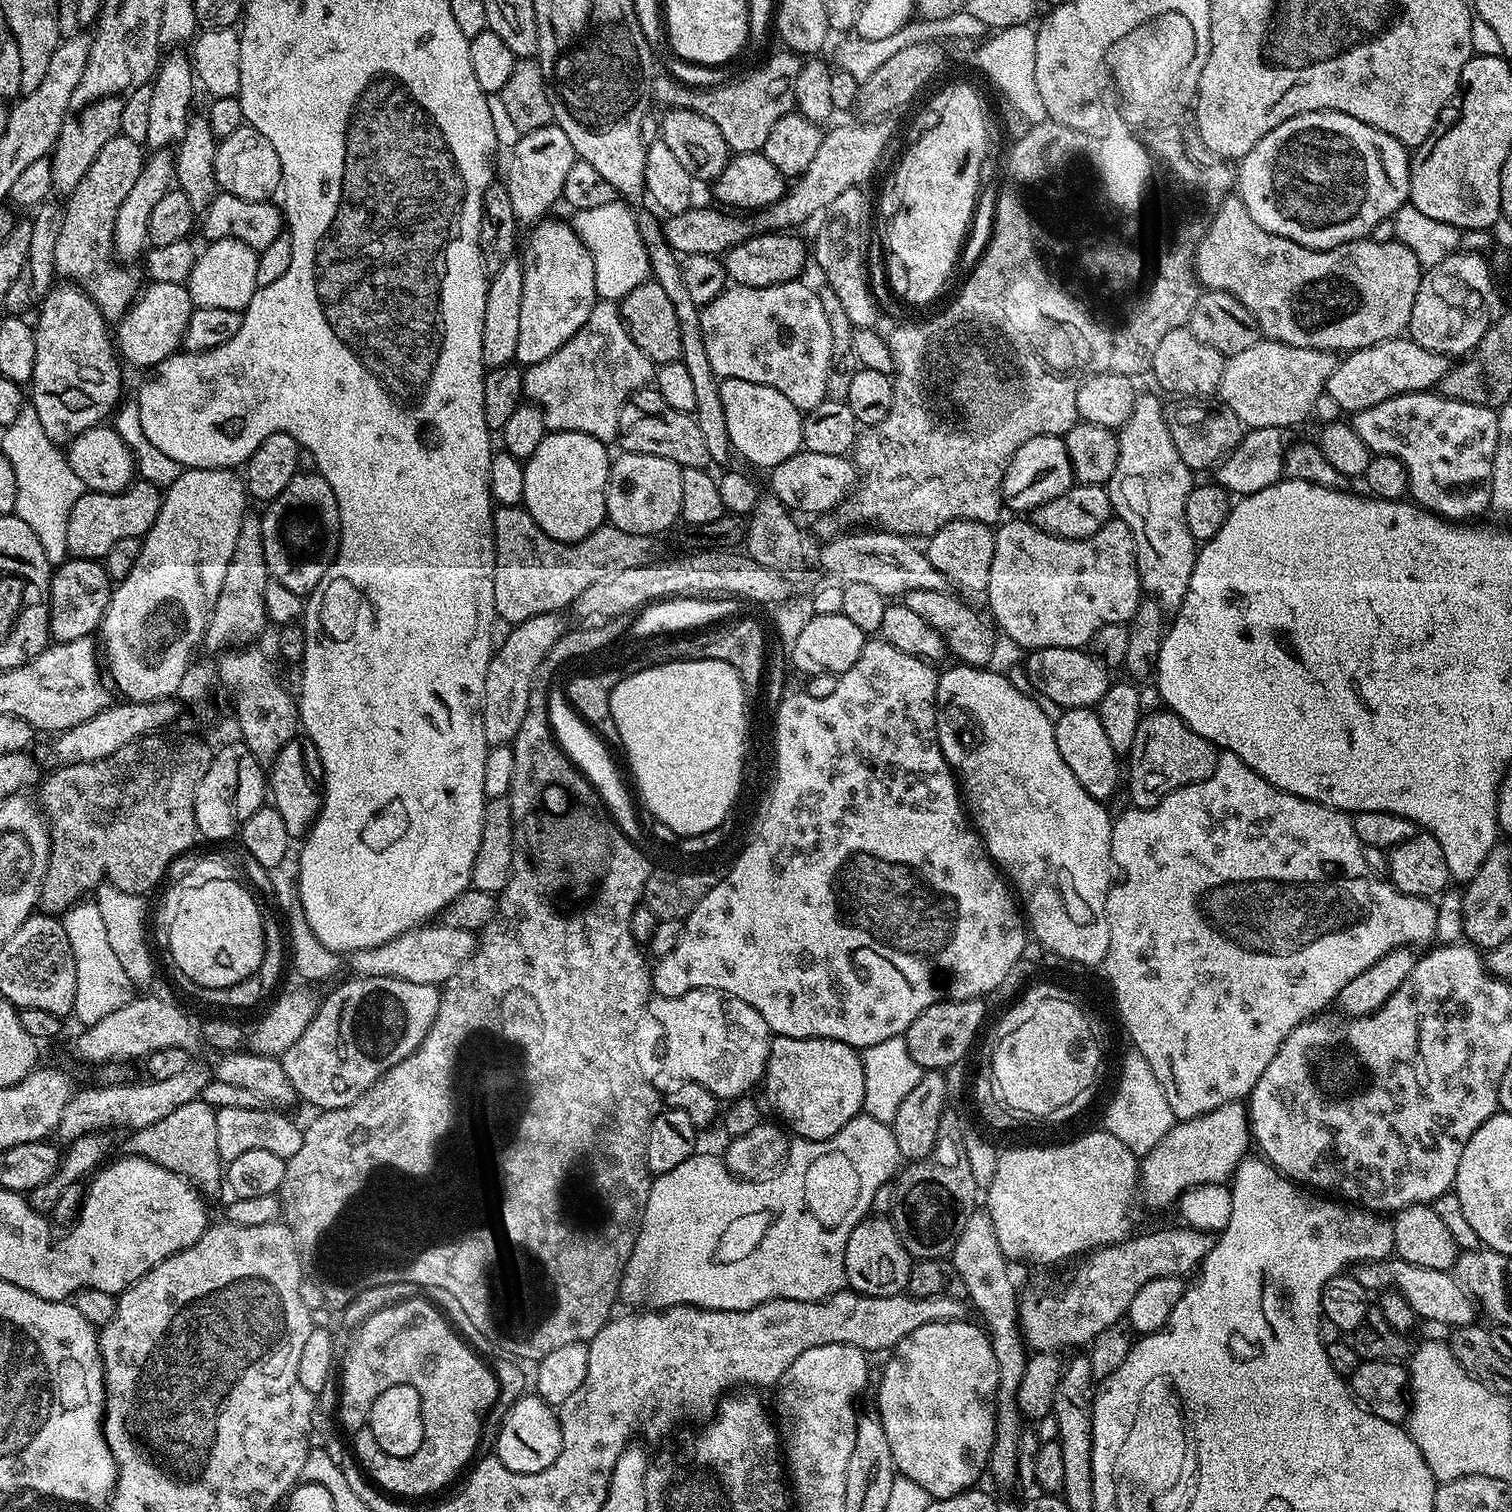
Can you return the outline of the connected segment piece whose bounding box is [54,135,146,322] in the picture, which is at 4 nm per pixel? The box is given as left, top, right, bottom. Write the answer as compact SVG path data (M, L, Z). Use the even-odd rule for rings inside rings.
M122 135L110 138L110 142L106 142L106 146L102 146L102 150L98 150L98 158L94 158L94 162L90 162L90 170L86 170L86 176L82 178L82 182L78 182L72 195L67 197L62 231L58 234L58 242L54 249L54 266L57 277L68 282L75 282L83 288L85 294L101 308L104 319L108 322L119 321L142 291L141 273L139 271L136 273L132 266L121 266L114 259L112 239L114 238L115 219L118 215L119 204L130 194L130 190L133 189L134 182L138 180L139 172L144 166L146 159L144 150L141 144Z

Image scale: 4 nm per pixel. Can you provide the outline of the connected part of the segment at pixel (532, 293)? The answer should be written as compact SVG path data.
M545 218L531 227L520 261L523 266L521 317L515 361L523 367L554 354L585 324L597 302L593 256L572 229L571 223Z

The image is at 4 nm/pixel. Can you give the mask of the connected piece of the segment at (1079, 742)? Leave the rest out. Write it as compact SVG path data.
M1065 708L1055 717L1056 741L1058 754L1062 754L1062 762L1074 770L1074 778L1082 782L1086 794L1095 800L1108 802L1116 792L1116 783L1121 783L1122 768L1116 765L1118 754L1114 746L1110 746L1110 738L1106 738L1106 730L1102 730L1099 711L1091 708Z

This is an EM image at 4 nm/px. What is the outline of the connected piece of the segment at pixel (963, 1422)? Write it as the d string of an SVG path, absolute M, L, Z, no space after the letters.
M967 1319L955 1320L954 1322L930 1322L926 1326L918 1326L914 1334L906 1334L902 1342L898 1342L896 1347L891 1349L887 1357L888 1365L884 1368L884 1373L880 1376L880 1389L876 1392L878 1400L878 1411L883 1420L883 1428L886 1430L886 1438L890 1441L890 1454L894 1454L896 1471L899 1475L905 1476L918 1486L922 1486L924 1491L931 1498L945 1500L951 1496L957 1496L960 1492L967 1492L973 1487L972 1484L981 1475L985 1475L988 1459L994 1446L994 1434L996 1433L996 1410L995 1407L980 1392L995 1393L998 1386L998 1362L994 1358L992 1341L985 1329L979 1323L968 1324Z

